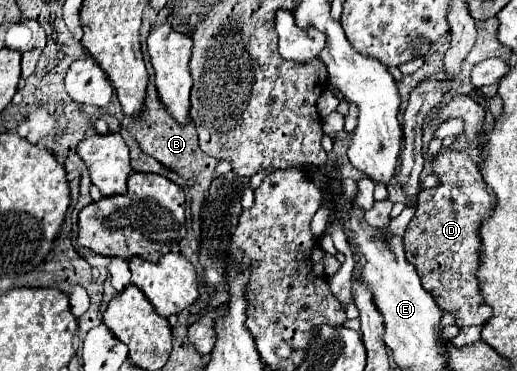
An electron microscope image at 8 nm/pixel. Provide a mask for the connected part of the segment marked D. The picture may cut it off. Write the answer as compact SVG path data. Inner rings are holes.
M441 150L433 160L433 172L441 178L441 184L419 192L417 214L403 236L405 256L417 268L421 284L433 294L441 310L451 310L457 316L459 328L481 326L491 318L491 308L483 300L477 280L481 256L479 228L493 214L495 196L467 152Z

